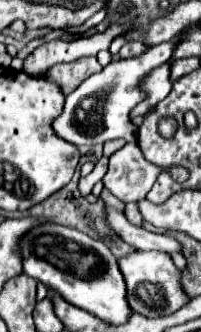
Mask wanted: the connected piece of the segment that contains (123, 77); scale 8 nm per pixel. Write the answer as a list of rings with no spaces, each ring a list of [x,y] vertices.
[[[174,38],[150,48],[146,54],[138,58],[110,62],[106,68],[102,68],[102,72],[84,80],[72,94],[66,96],[62,114],[52,124],[56,136],[68,140],[74,146],[96,146],[116,138],[132,142],[136,138],[136,126],[130,122],[130,112],[140,100],[144,100],[144,92],[140,92],[140,80],[152,68],[168,62],[172,58],[176,44],[178,40]]]

